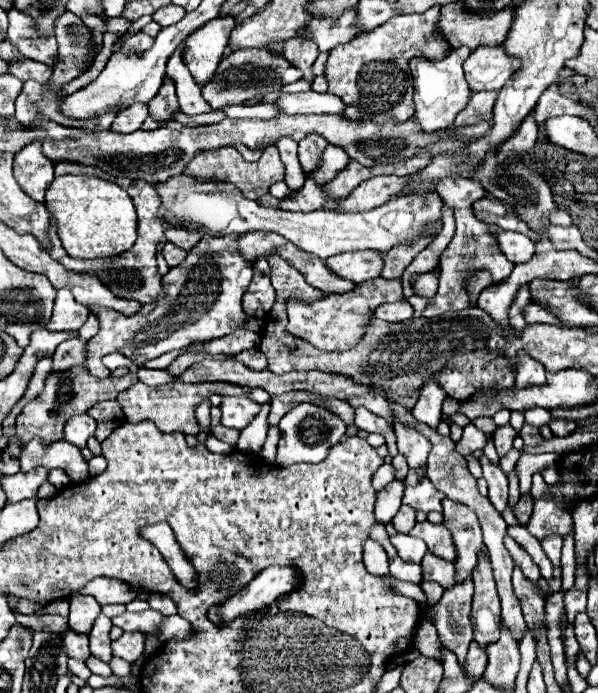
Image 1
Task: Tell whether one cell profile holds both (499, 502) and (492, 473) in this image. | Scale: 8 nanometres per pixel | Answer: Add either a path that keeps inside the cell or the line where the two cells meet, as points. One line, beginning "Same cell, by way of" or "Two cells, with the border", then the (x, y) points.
Same cell, by way of (494, 488)

